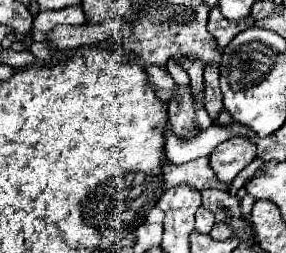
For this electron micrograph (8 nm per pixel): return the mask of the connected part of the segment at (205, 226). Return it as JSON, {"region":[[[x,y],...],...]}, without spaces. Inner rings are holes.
{"region":[[[200,207],[198,211],[196,211],[196,231],[198,233],[210,233],[210,229],[214,227],[214,215],[208,211],[208,209],[204,209],[204,207]]]}

